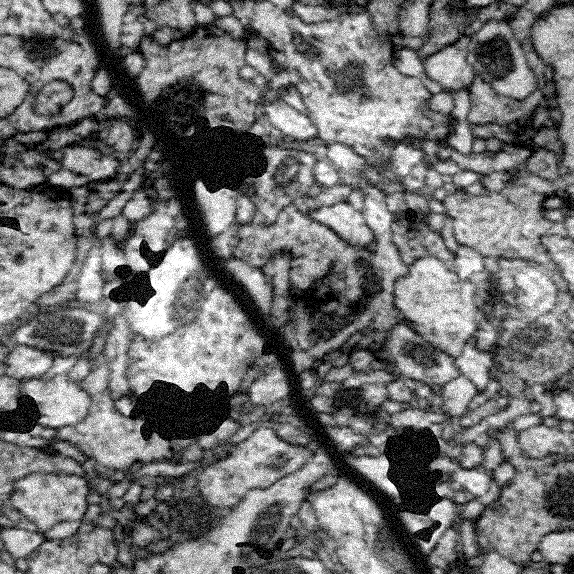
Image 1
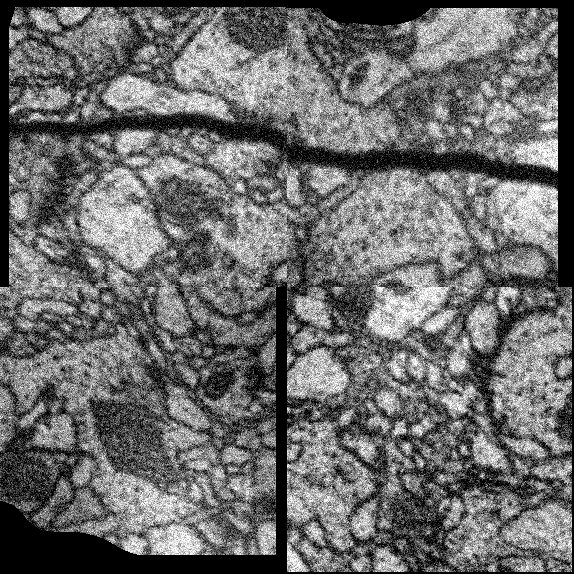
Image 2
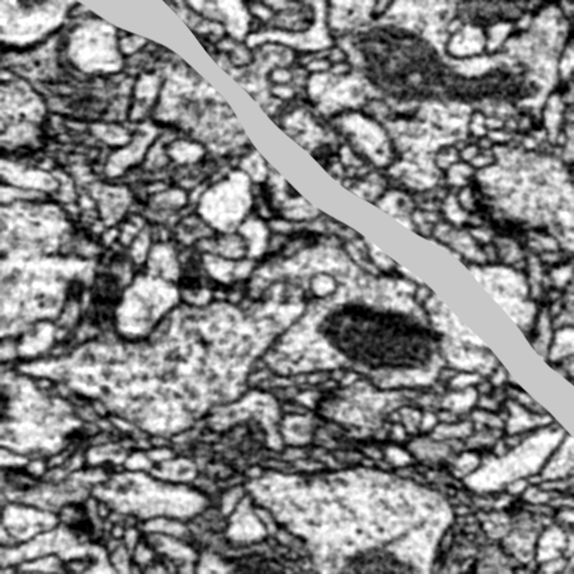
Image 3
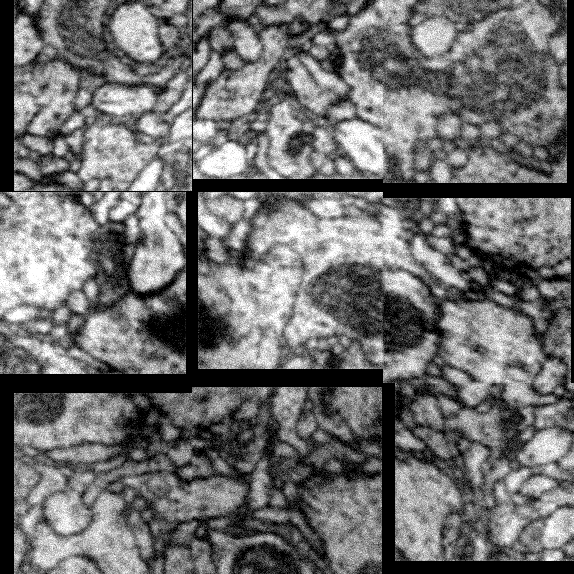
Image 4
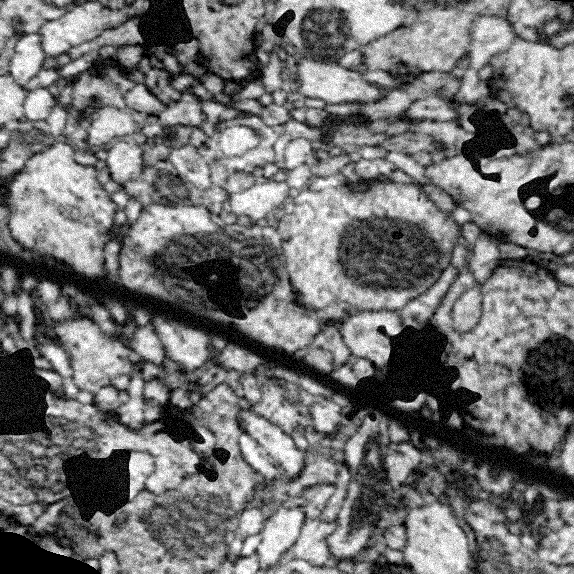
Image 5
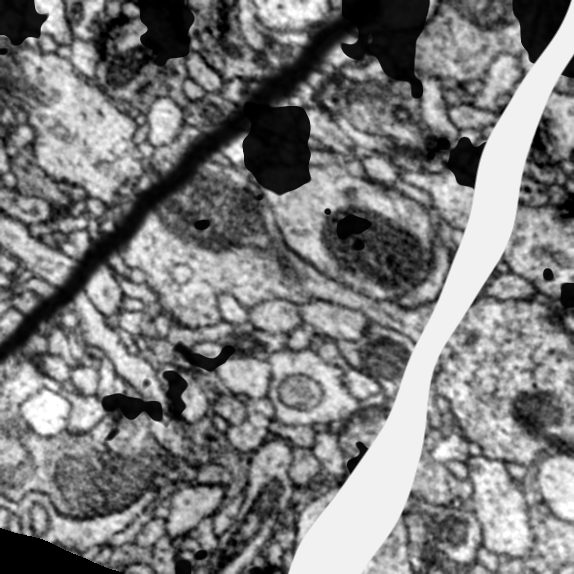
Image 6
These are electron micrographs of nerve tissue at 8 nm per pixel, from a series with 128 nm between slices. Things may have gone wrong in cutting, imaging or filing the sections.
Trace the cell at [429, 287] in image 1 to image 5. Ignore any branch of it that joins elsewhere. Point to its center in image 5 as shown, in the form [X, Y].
[53, 200]

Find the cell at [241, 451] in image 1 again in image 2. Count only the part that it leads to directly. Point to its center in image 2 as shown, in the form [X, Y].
[285, 68]

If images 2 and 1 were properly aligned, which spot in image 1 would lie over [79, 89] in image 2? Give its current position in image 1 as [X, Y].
[526, 468]

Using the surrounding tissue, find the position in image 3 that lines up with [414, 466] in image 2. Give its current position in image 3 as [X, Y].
[104, 147]

